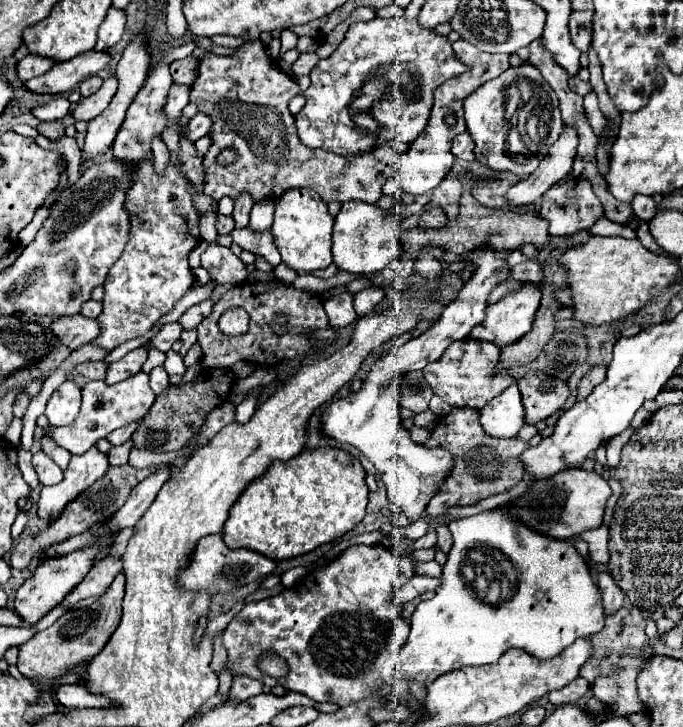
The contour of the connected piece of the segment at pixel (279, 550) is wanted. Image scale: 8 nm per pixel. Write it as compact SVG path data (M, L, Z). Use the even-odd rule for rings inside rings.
M317 448L305 450L293 456L287 462L273 462L263 478L257 478L249 488L239 496L239 500L229 510L225 522L223 540L231 550L247 548L259 552L271 560L289 560L301 554L307 554L327 542L333 542L353 530L365 516L369 488L365 484L365 470L357 458L339 448Z

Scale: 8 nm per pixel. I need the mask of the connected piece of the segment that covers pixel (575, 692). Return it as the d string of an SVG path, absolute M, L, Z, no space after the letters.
M575 678L573 682L569 682L565 688L555 690L549 694L549 702L555 706L563 706L563 704L573 704L579 698L585 696L585 692L589 690L589 682L585 678Z

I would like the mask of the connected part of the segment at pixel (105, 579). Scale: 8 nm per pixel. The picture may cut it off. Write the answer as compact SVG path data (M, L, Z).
M107 554L105 558L97 560L93 564L93 568L89 570L89 574L83 578L83 582L63 600L63 604L67 604L69 608L79 602L81 598L89 598L89 596L101 596L111 582L115 580L115 576L123 570L123 558L121 556L111 556Z

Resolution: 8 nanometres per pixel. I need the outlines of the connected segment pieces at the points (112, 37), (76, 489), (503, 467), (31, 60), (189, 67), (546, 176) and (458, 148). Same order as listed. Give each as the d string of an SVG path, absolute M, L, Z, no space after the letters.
M109 8L107 18L99 26L99 40L97 40L95 50L105 52L107 48L115 46L123 36L123 28L125 28L125 12L117 8Z
M95 446L81 456L73 456L63 472L63 480L55 486L43 486L41 498L37 502L37 516L49 522L57 520L63 508L81 492L85 492L97 478L101 478L107 468L107 454L101 454Z
M463 408L463 418L457 418L457 424L449 418L449 430L439 434L441 446L453 452L455 466L451 470L451 476L445 480L443 488L427 504L427 512L431 516L445 514L445 510L449 510L451 506L471 506L491 494L507 492L509 486L515 486L523 478L523 464L519 458L529 448L529 444L519 438L497 440L485 436L485 430L481 428L477 416L477 410Z
M29 54L21 62L17 62L17 76L19 76L21 82L25 82L29 78L35 78L35 76L45 74L51 66L53 66L53 60L45 60L45 58L39 58L39 56Z
M187 56L183 60L177 60L171 64L171 76L177 84L193 84L197 78L197 68L199 68L199 58Z
M563 124L559 140L549 148L549 154L541 160L539 168L529 174L519 184L511 186L505 194L511 206L531 206L535 204L551 186L567 178L573 166L573 158L577 156L577 130L573 126Z
M463 132L463 134L459 134L459 136L453 138L451 152L453 152L457 158L461 158L461 160L475 160L473 148L475 148L475 142L473 142L473 138L469 136L469 132Z

